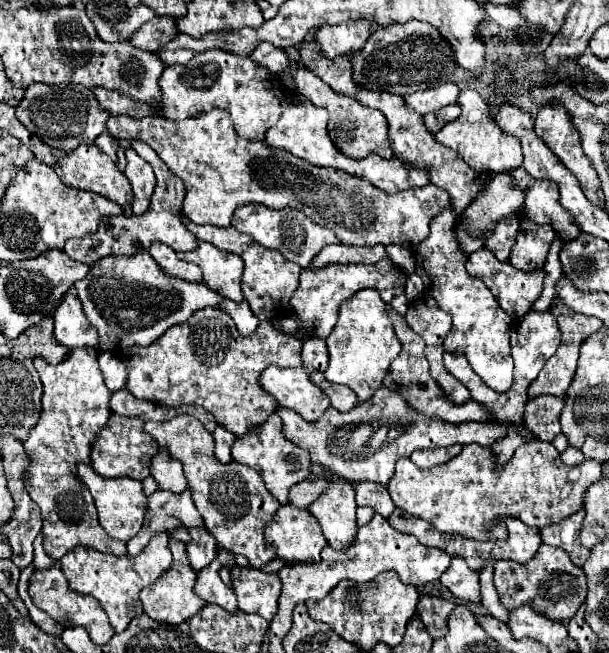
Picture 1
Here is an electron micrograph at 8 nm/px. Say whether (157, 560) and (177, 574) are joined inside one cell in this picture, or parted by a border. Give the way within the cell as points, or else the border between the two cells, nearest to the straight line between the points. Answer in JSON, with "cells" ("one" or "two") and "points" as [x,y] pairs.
{"cells":"two","points":[[143,613],[140,593],[147,586],[156,582],[157,578],[162,576],[173,563],[172,552],[169,548],[170,538]]}

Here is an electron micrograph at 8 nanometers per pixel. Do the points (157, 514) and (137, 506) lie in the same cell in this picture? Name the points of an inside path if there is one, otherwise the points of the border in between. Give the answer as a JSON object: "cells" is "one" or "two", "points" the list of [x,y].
{"cells":"two","points":[[126,543],[141,530],[146,522],[148,497]]}

